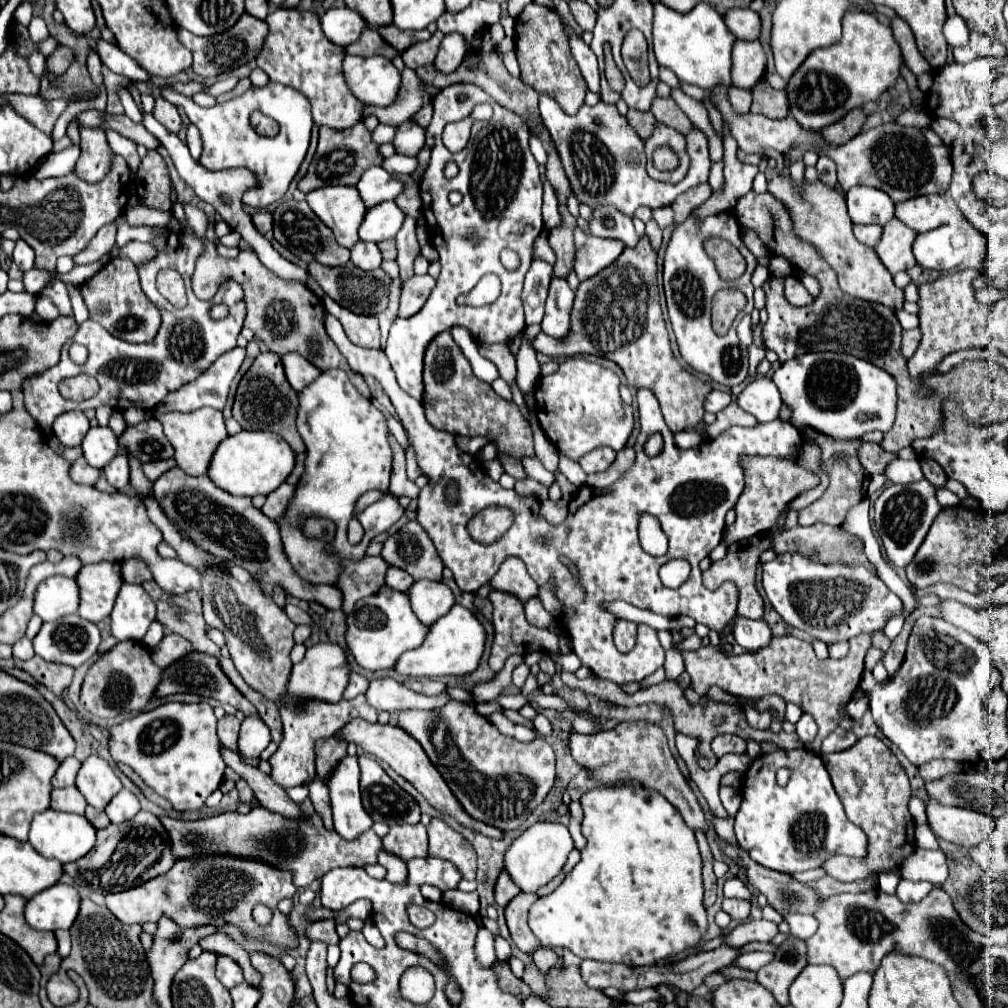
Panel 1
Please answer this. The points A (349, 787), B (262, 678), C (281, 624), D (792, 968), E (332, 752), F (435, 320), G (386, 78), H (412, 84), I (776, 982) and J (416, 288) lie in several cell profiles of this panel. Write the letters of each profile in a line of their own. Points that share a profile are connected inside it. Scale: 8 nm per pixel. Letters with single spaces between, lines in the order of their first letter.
A
B C
D I
E
F
G
H
J

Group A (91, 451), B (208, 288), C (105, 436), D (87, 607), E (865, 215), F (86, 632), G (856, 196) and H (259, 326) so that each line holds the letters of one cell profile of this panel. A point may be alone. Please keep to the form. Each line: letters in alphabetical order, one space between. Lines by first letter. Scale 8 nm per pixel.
A C
B H
D
E G
F

